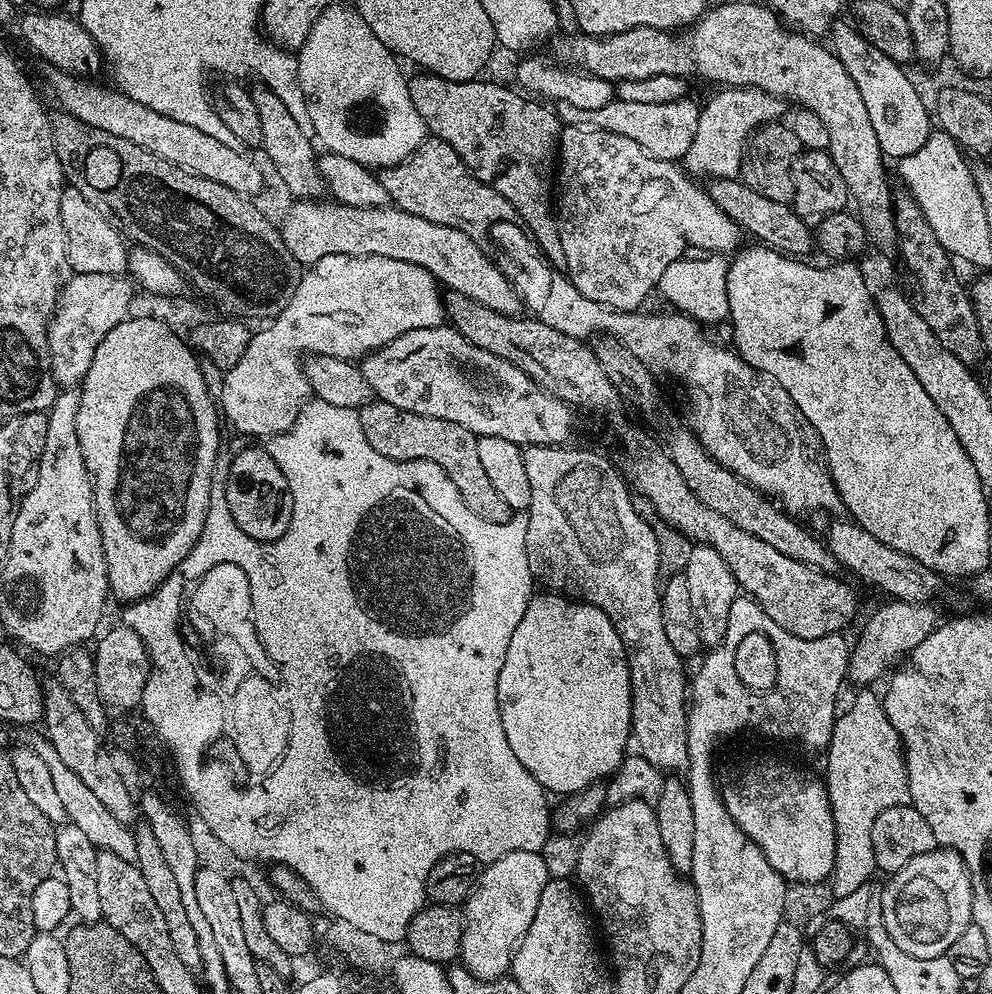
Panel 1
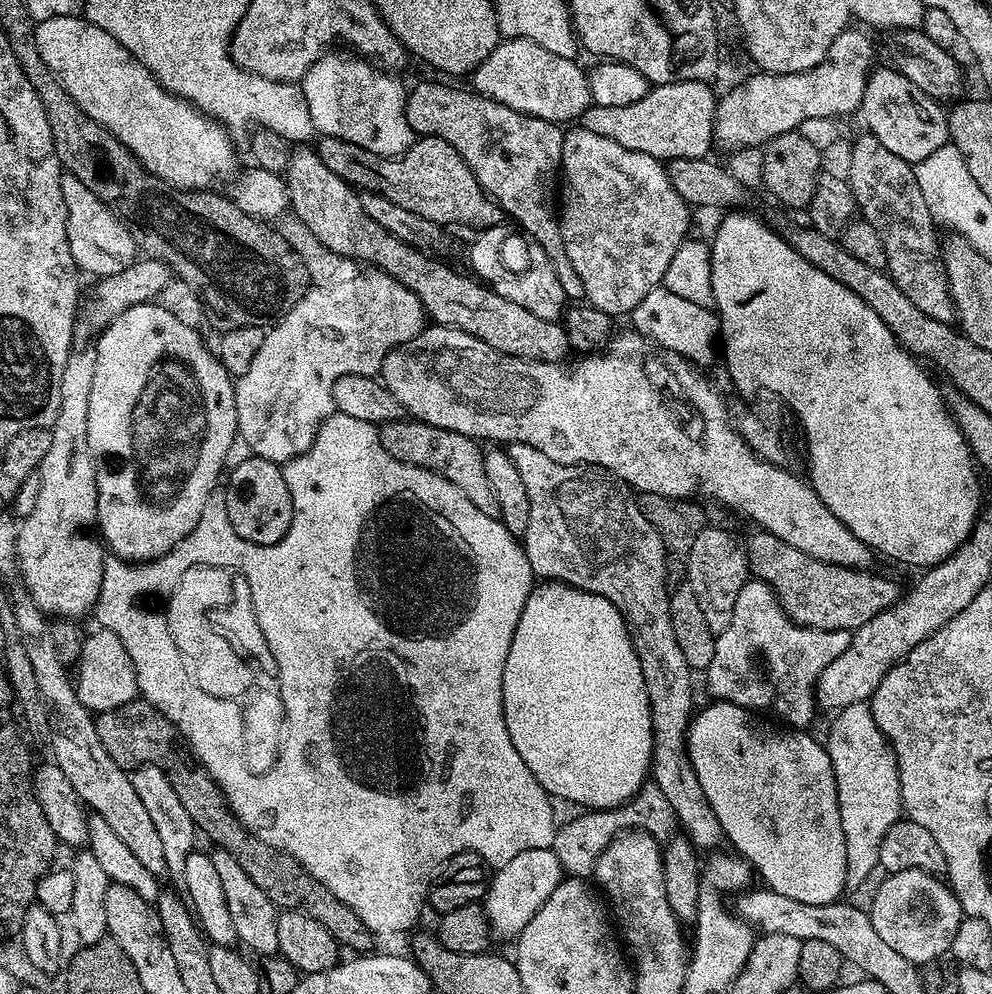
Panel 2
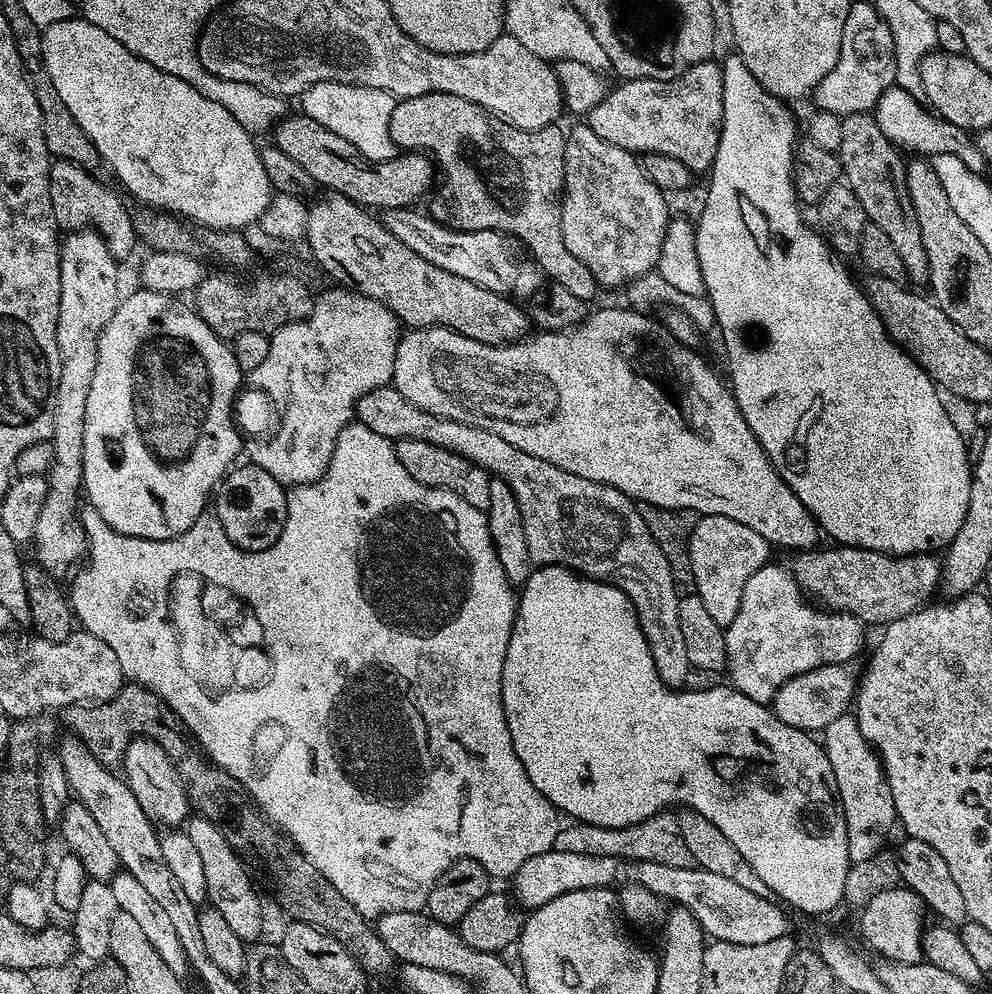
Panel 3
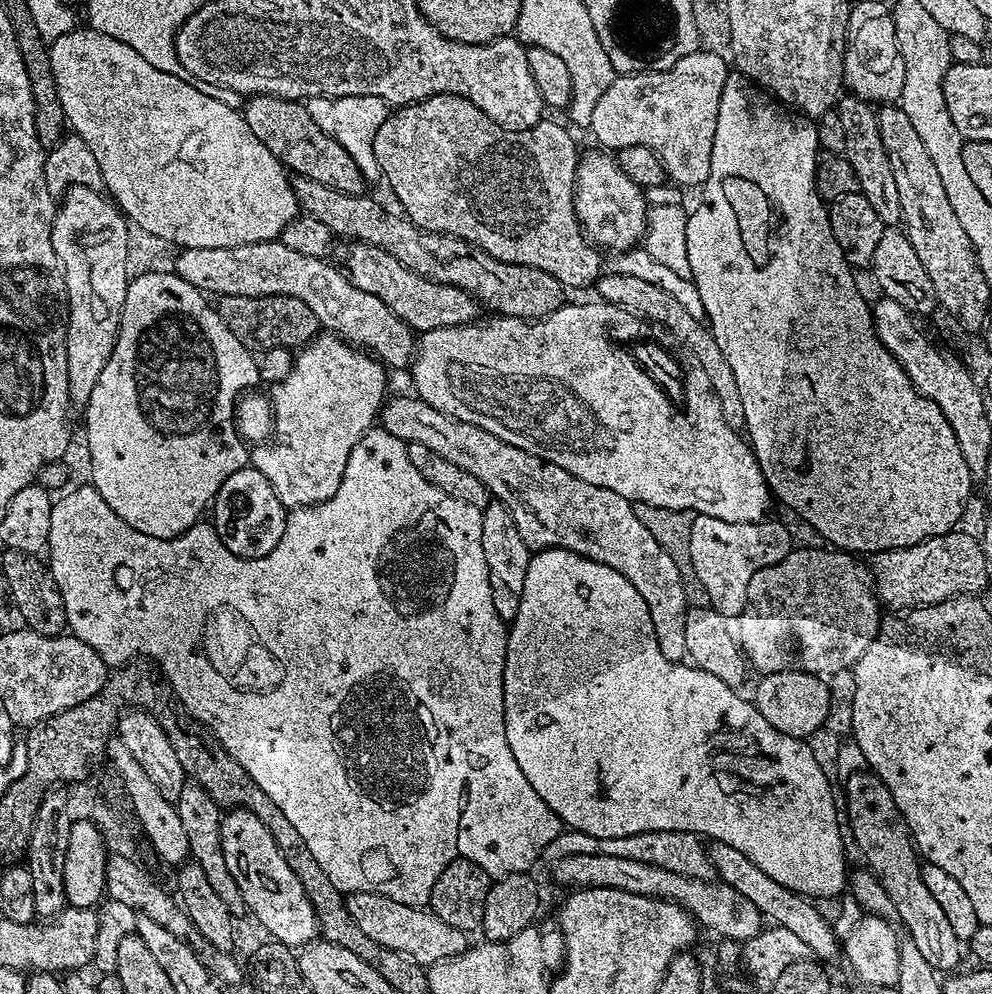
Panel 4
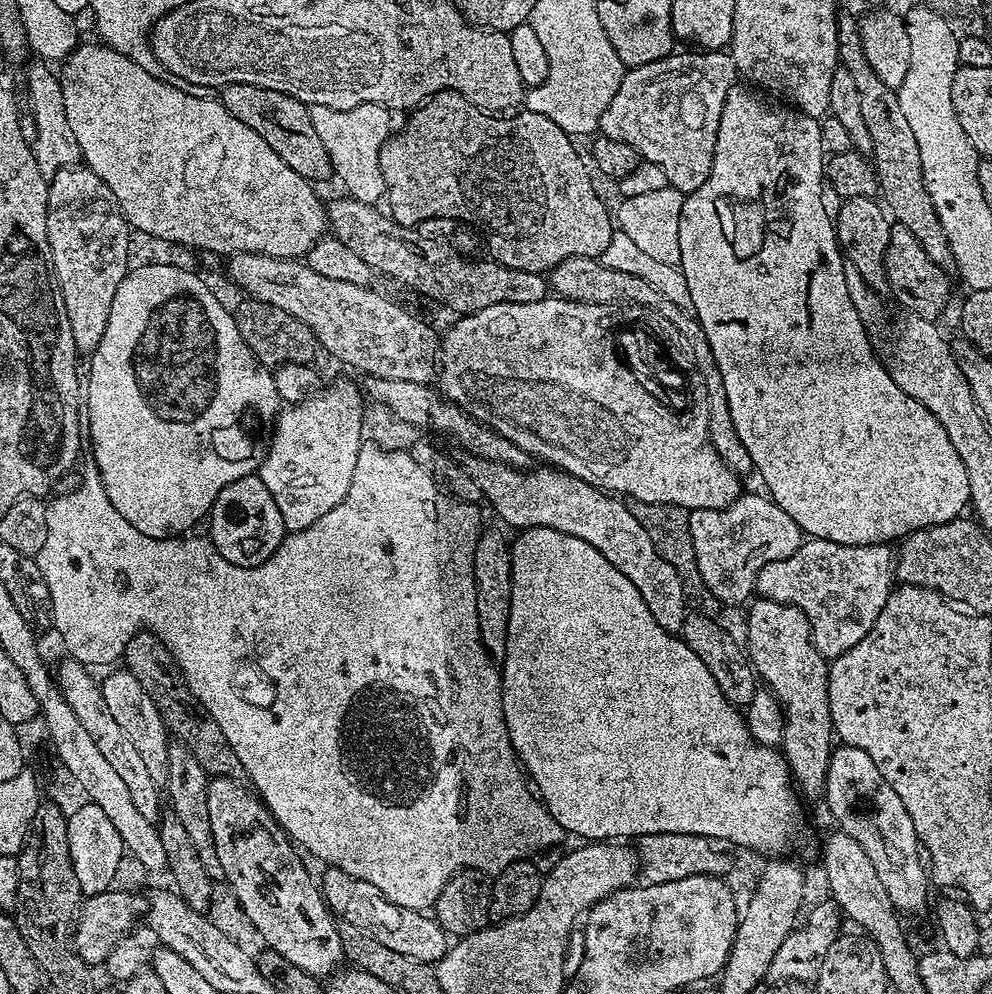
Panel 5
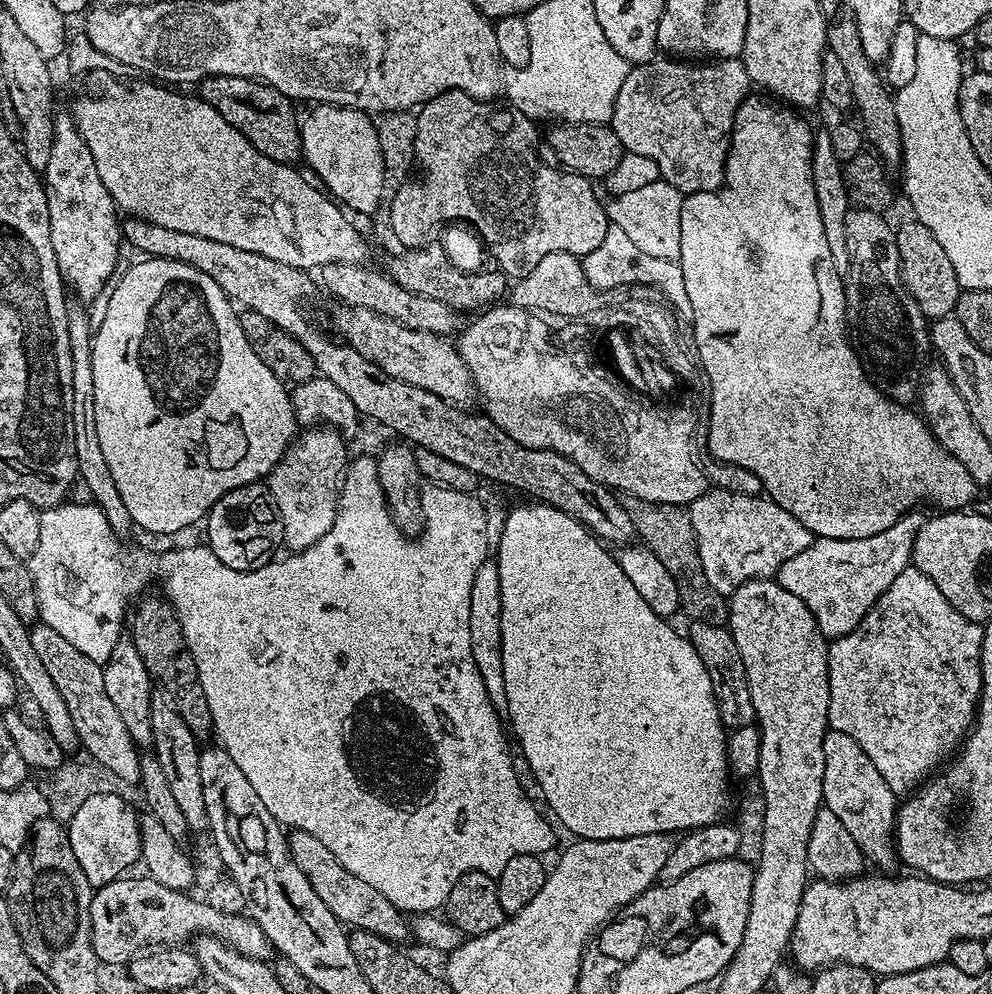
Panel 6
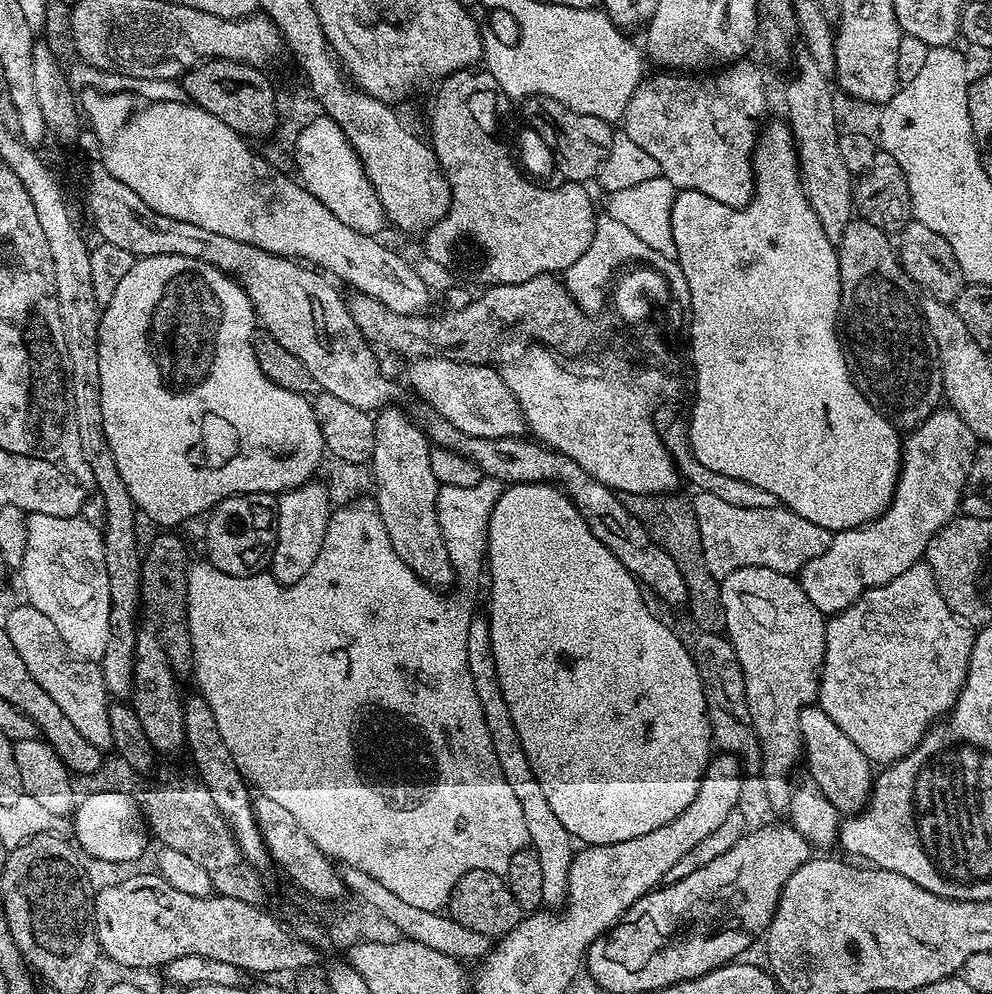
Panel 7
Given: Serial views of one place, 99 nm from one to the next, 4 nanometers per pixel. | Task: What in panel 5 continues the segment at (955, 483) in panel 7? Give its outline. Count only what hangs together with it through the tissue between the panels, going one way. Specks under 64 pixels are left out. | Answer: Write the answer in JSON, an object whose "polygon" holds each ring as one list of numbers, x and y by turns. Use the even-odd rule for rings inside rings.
{"polygon":[[805,539,790,558,782,558,782,562,770,562,762,566,756,579,756,592,765,600,795,604,798,610,808,615,812,624,812,641,831,662,846,654,862,638,870,634,874,622,878,622,878,614,882,614,882,606,886,606,888,595,894,591,894,552,887,544,867,544,866,546,846,546,829,540]]}

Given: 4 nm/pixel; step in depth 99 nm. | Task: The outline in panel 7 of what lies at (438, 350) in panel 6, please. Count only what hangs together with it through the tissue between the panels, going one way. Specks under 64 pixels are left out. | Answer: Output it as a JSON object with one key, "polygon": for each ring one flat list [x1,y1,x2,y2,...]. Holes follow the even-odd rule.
{"polygon":[[424,356,411,361,408,384,425,400,431,411,454,422,458,430,478,438,523,437,524,412,518,406,503,375,488,364,463,364,445,356]]}

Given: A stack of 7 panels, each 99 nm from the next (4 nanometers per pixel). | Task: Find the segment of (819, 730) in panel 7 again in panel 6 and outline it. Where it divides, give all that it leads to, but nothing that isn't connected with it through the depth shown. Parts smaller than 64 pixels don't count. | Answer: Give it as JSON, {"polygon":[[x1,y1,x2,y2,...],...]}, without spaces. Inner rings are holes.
{"polygon":[[829,730,822,742,822,754,826,754,826,774,822,774,823,807,829,808,842,821,842,826,850,830,854,842,858,842,871,863,873,860,880,867,877,869,881,873,891,873,892,867,898,864,893,840,898,811,897,793,890,790,886,778,878,774,874,762,866,758,866,750,862,750,850,734]]}

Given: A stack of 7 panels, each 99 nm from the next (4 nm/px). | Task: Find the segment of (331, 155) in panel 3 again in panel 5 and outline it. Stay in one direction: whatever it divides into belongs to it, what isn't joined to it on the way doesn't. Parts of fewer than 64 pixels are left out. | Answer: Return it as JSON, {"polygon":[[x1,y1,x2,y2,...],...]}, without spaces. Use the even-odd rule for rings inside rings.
{"polygon":[[226,84,219,89,220,103,238,118,238,122,246,122,258,138,266,141,266,146,290,166,290,170,298,170,302,178,309,182,324,180,330,176,328,155,322,146,322,138,314,131,314,122,310,122,309,105,303,104,298,98,290,98,290,94,282,94,278,90,266,90,249,84]]}

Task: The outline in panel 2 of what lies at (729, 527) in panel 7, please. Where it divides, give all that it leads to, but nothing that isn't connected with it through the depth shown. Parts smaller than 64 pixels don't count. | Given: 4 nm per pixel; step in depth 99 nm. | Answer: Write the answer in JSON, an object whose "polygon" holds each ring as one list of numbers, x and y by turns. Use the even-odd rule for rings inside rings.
{"polygon":[[704,527,690,550,686,584,694,590,694,598,698,598,698,606,706,617,706,626,719,634,730,626,730,618,734,618,734,602,738,602,738,590,742,590,750,578,750,569,745,545,741,541,739,544,726,529,712,527]]}

